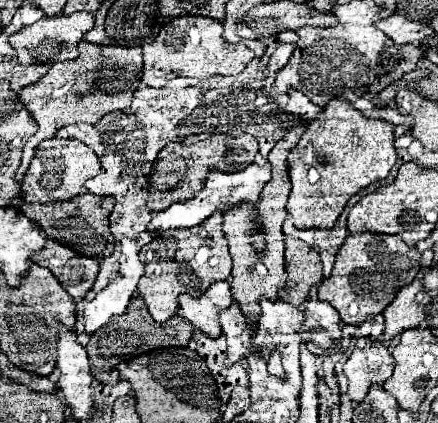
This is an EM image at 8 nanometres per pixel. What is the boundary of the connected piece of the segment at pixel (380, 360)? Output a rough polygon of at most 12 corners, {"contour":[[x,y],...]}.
{"contour":[[358,339],[344,365],[348,397],[362,401],[394,359],[382,341]]}

